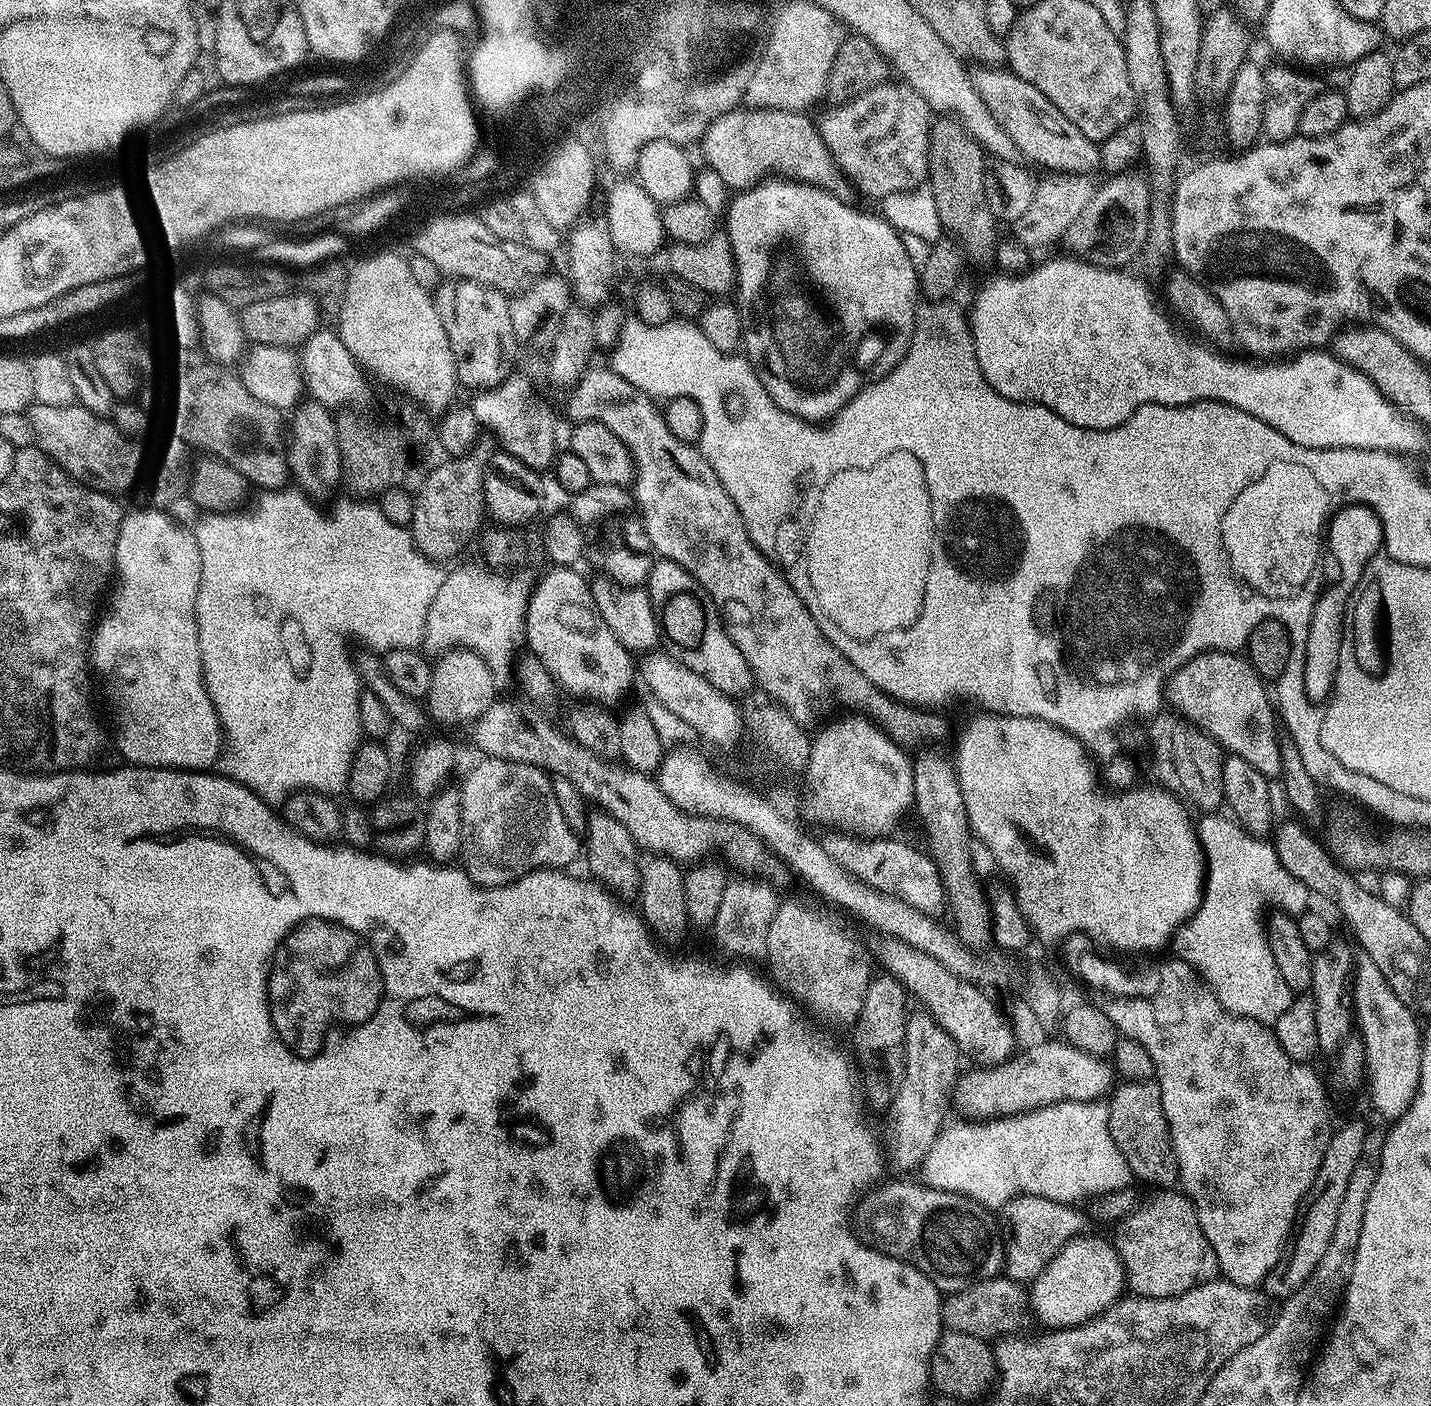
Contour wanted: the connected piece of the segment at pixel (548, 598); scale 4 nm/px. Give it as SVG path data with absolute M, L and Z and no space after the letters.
M555 566L549 567L549 572L545 574L544 577L539 581L535 581L532 597L528 600L528 609L526 610L526 648L531 655L539 656L542 662L542 666L546 668L548 673L553 676L557 682L557 685L561 689L564 688L569 692L570 695L576 696L572 698L579 698L584 702L591 702L593 704L599 704L601 706L613 706L620 700L620 696L624 696L632 688L632 672L634 676L634 656L633 653L628 652L622 646L622 642L618 642L618 638L614 638L614 634L610 630L610 626L606 626L606 622L602 618L602 614L594 606L594 598L592 597L592 589L590 587L589 581L583 580L582 577L576 573L577 569L575 567L571 568L557 568Z

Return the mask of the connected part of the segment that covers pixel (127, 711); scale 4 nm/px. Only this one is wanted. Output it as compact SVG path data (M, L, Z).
M147 510L148 512L131 512L125 515L120 523L118 538L116 539L116 566L114 569L114 588L116 593L112 596L112 605L108 613L101 615L95 621L94 631L90 636L90 664L96 667L108 681L104 688L108 691L108 700L112 703L112 712L116 715L116 736L114 732L114 748L117 748L125 756L127 763L142 768L183 768L186 772L203 772L215 769L222 753L226 748L224 730L221 725L214 702L208 693L208 687L204 685L204 663L200 653L200 635L196 625L196 599L200 593L200 575L202 574L202 562L195 535L188 532L173 517L166 512Z

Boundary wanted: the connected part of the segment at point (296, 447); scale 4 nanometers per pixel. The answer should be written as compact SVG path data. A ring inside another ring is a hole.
M304 402L291 413L288 466L295 477L300 476L299 487L313 500L331 501L337 495L335 492L339 490L340 484L342 488L345 479L340 449L340 425L333 409L327 408L325 404Z

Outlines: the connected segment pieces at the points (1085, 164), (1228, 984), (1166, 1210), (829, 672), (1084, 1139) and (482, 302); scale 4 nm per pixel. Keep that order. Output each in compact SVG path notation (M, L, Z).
M980 66L975 71L971 73L971 79L978 98L985 102L986 110L990 110L1000 127L1004 128L1025 161L1033 160L1038 167L1049 168L1047 171L1052 174L1069 172L1079 176L1092 176L1100 168L1099 143L1086 138L1086 134L1082 134L1082 130L1078 130L1078 126L1074 126L1074 122L1070 122L1066 114L1062 114L1062 110L1058 110L1058 106L1054 106L1054 102L1050 102L1046 94L1042 94L1042 90L1038 90L1038 86L1030 86L1030 82L1004 66Z
M1204 814L1201 820L1195 821L1196 833L1204 851L1206 875L1204 878L1204 897L1196 913L1185 924L1177 929L1170 941L1175 955L1195 970L1204 983L1222 1002L1227 1012L1236 1016L1245 1016L1263 1024L1272 1026L1282 1014L1292 1005L1294 993L1286 982L1282 982L1282 974L1278 974L1278 966L1274 966L1274 958L1270 954L1268 940L1264 936L1265 921L1260 920L1260 911L1264 904L1272 906L1288 906L1284 904L1304 904L1310 900L1309 893L1298 882L1286 866L1278 858L1275 847L1267 839L1252 836L1244 831L1235 819L1227 815Z
M1156 1190L1115 1225L1116 1253L1124 1263L1127 1287L1137 1296L1170 1298L1217 1279L1220 1267L1214 1246L1202 1234L1192 1201L1180 1190Z
M610 366L596 367L589 367L567 393L568 416L576 424L598 422L606 426L614 438L628 447L634 465L634 504L637 509L640 507L638 512L653 553L682 566L682 570L689 572L700 583L702 590L706 590L724 621L724 627L728 629L728 636L734 646L742 650L742 658L746 658L755 687L761 688L771 703L780 704L796 722L805 726L819 725L839 713L840 707L844 707L849 713L868 717L905 750L936 746L939 740L946 739L948 724L936 713L939 711L925 711L920 706L897 702L874 686L874 682L870 682L870 678L866 678L866 674L862 674L862 670L858 670L858 666L847 660L836 649L834 642L822 634L818 622L814 622L810 610L806 610L802 598L798 598L790 582L754 546L746 530L746 522L742 522L742 514L738 514L738 506L734 506L734 498L726 494L726 486L722 486L718 474L714 474L710 462L706 462L699 447L682 442L670 434L670 426L666 426L661 405L652 397L642 394L642 390L630 386L630 382L626 382L626 378L619 376Z
M1100 1100L1058 1102L1015 1116L962 1123L949 1123L941 1128L926 1154L922 1180L931 1188L957 1192L978 1201L983 1208L1000 1210L1009 1200L1020 1195L1038 1195L1062 1204L1075 1205L1080 1202L1076 1200L1087 1201L1129 1187L1130 1173L1126 1158L1122 1158L1122 1150L1118 1150L1118 1146L1114 1146L1114 1138L1110 1138L1108 1106Z
M448 278L435 289L436 309L446 326L446 338L450 338L450 348L456 355L456 369L461 385L466 389L483 390L498 386L513 375L516 364L516 347L518 341L514 334L514 326L510 326L509 297L496 288L487 288L473 280L457 280Z

